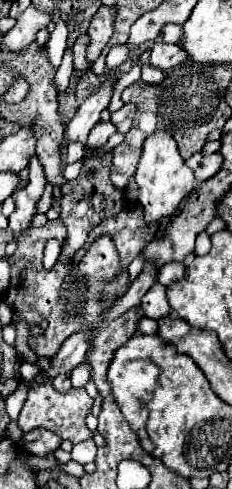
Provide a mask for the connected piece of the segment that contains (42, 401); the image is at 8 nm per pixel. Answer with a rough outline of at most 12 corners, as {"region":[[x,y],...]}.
{"region":[[38,375],[18,427],[74,445],[92,439],[86,389],[58,393]]}

